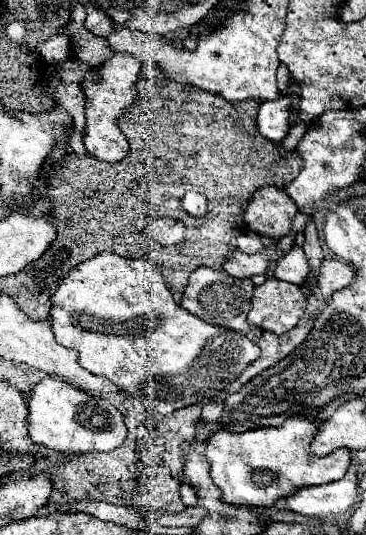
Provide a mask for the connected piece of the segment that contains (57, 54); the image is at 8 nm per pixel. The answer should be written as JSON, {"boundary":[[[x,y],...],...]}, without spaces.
{"boundary":[[[54,35],[48,41],[38,43],[38,53],[48,63],[52,63],[52,61],[54,63],[64,63],[68,59],[68,45],[66,43],[68,43],[66,37]]]}

